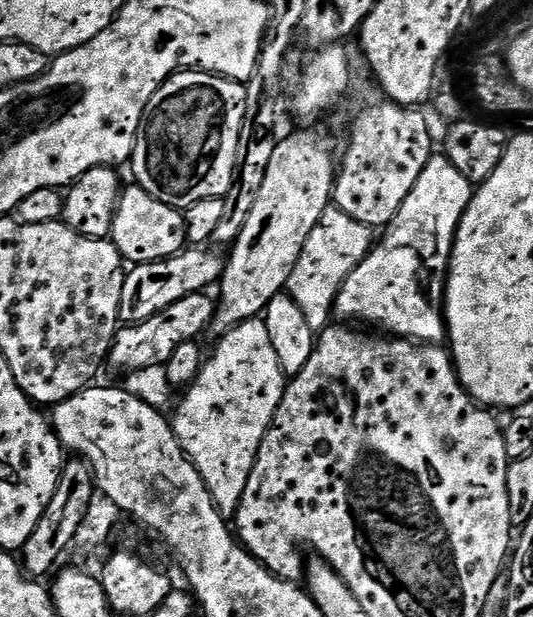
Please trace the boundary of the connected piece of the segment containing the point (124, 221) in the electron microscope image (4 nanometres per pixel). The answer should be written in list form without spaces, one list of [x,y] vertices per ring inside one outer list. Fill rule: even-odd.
[[[126,185],[117,201],[117,211],[113,221],[111,240],[126,263],[154,262],[180,254],[187,246],[185,215],[178,207],[155,200],[141,186]]]

